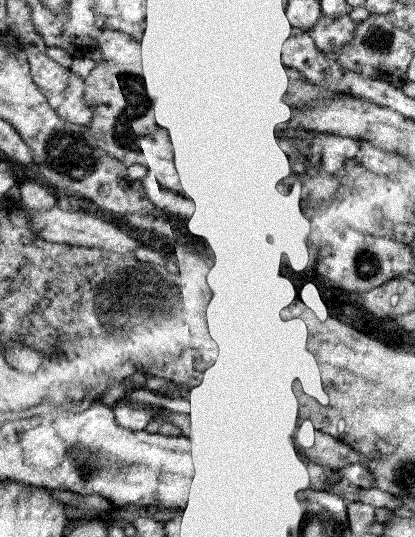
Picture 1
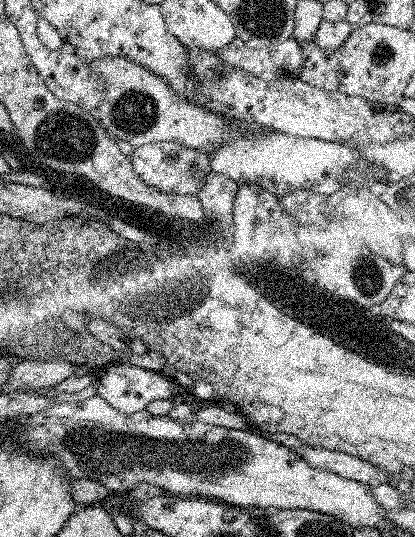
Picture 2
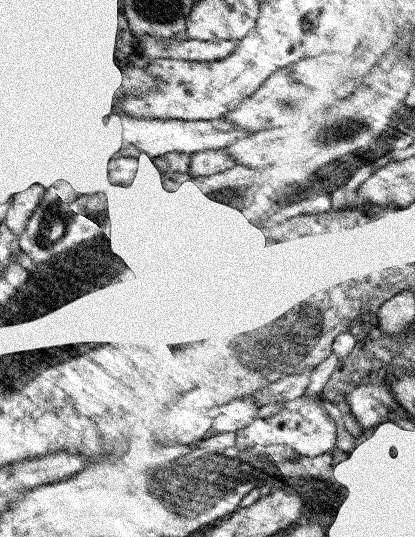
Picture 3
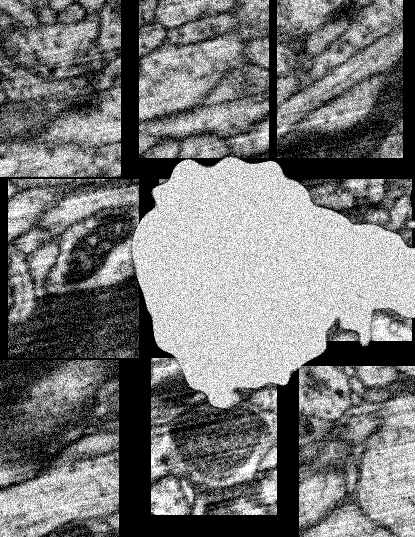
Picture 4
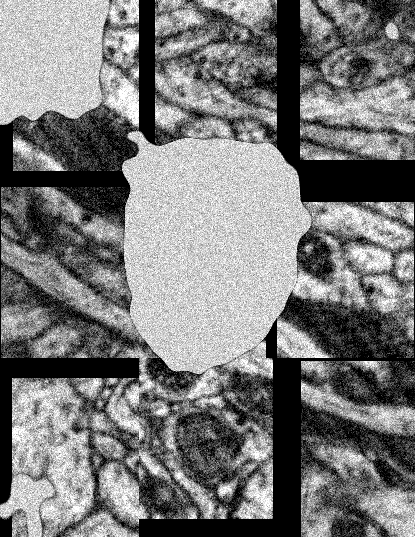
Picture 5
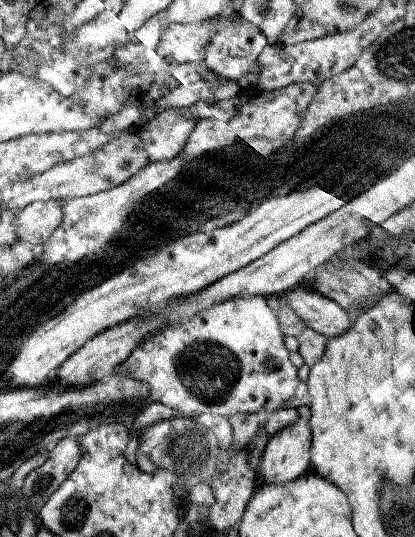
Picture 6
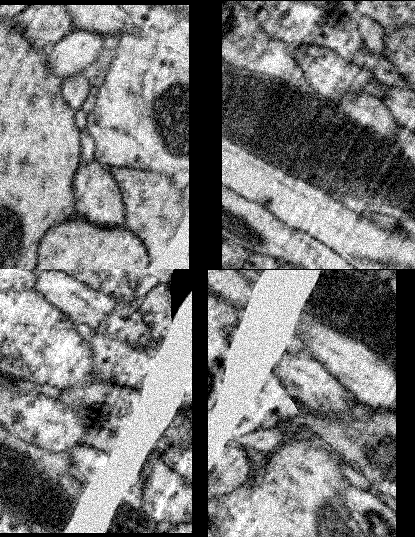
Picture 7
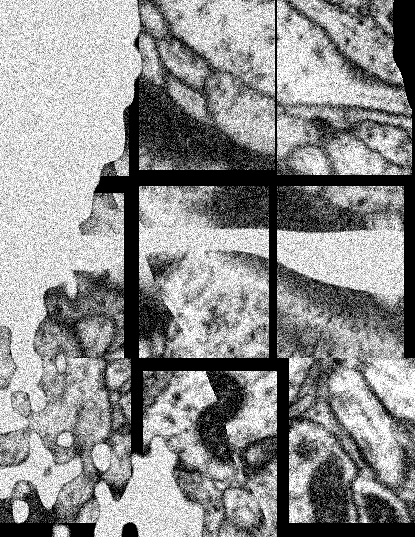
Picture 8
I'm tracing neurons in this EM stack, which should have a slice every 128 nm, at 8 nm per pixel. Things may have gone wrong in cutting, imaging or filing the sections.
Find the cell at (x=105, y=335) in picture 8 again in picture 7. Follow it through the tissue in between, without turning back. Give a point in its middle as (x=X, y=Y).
(x=47, y=21)

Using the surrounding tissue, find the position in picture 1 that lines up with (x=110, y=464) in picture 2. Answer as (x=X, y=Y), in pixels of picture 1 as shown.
(x=116, y=478)

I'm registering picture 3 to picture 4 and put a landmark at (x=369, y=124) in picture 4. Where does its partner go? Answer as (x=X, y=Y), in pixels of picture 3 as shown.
(x=379, y=134)

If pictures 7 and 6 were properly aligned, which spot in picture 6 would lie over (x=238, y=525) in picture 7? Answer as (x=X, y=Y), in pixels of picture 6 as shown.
(x=160, y=499)

